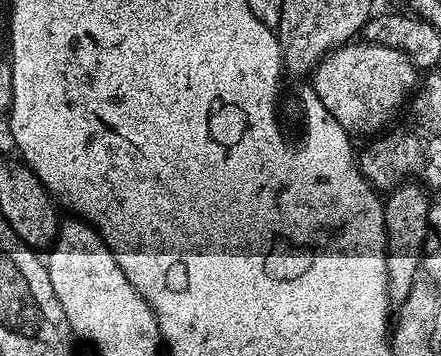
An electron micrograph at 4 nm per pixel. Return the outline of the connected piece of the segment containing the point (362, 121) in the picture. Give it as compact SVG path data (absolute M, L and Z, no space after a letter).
M351 40L326 54L315 66L313 78L312 88L317 98L348 134L373 135L379 133L393 119L392 114L398 108L401 109L415 89L418 70L413 59L394 48L365 40Z

